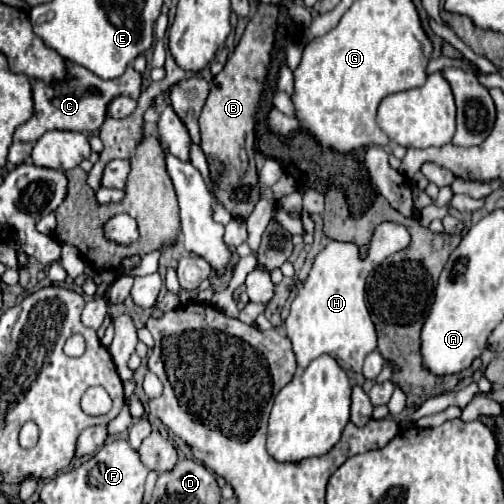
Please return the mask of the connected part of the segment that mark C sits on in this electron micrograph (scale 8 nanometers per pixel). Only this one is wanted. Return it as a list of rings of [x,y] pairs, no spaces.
[[[130,65],[126,69],[126,73],[122,77],[116,79],[100,79],[98,75],[94,75],[92,71],[82,67],[82,75],[74,73],[70,79],[64,81],[54,81],[54,83],[46,83],[42,79],[36,79],[32,83],[32,99],[34,99],[34,115],[16,129],[14,139],[20,141],[38,141],[46,131],[52,129],[66,129],[66,131],[80,131],[80,133],[92,133],[96,129],[100,129],[100,125],[104,123],[106,117],[106,107],[108,103],[122,95],[128,93],[128,97],[138,99],[142,89],[142,75]]]

